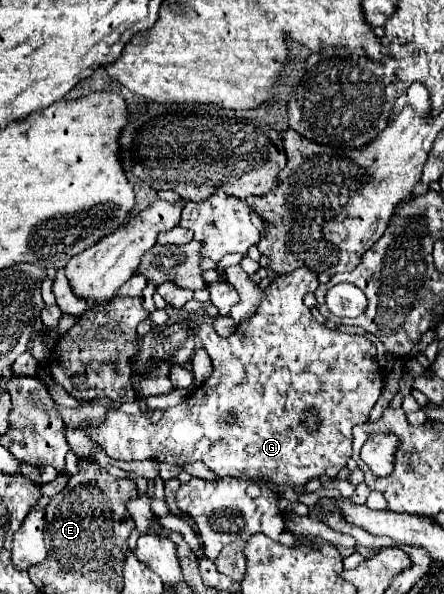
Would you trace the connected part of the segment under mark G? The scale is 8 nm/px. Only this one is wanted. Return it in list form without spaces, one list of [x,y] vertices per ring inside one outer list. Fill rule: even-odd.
[[[300,267],[300,269],[294,269],[292,273],[288,275],[282,275],[282,277],[276,277],[266,293],[264,293],[264,299],[262,303],[258,305],[258,311],[256,315],[252,315],[250,319],[242,321],[236,331],[230,335],[230,337],[220,337],[214,327],[210,323],[202,323],[200,329],[198,329],[198,337],[202,341],[202,347],[208,351],[210,359],[212,359],[212,375],[200,385],[200,389],[194,389],[192,395],[176,405],[176,407],[170,407],[166,409],[164,417],[158,421],[158,423],[152,423],[150,421],[150,409],[144,409],[140,415],[126,415],[122,413],[120,409],[108,409],[100,403],[94,403],[94,405],[84,405],[84,407],[76,407],[76,409],[68,409],[68,407],[56,407],[58,415],[62,417],[62,421],[68,425],[68,427],[74,427],[74,429],[82,429],[94,443],[98,443],[106,455],[114,461],[144,461],[144,459],[152,459],[152,461],[166,461],[166,463],[174,463],[174,465],[186,465],[186,463],[194,463],[194,461],[204,461],[210,469],[214,469],[220,477],[242,477],[242,479],[252,479],[252,481],[262,481],[262,483],[274,483],[274,485],[286,485],[290,489],[294,489],[294,493],[302,495],[306,493],[306,483],[312,479],[312,477],[322,477],[322,475],[328,475],[328,477],[336,477],[340,473],[340,469],[346,467],[348,459],[350,459],[350,447],[352,447],[352,427],[354,425],[362,425],[366,423],[368,419],[368,411],[376,405],[376,401],[380,399],[382,395],[382,389],[384,389],[384,375],[380,373],[380,365],[376,361],[376,347],[362,335],[344,335],[340,331],[332,331],[328,329],[326,325],[318,323],[312,315],[312,311],[304,305],[304,297],[310,293],[310,291],[316,291],[318,289],[318,277],[316,273],[312,273],[308,267]],[[308,411],[314,411],[318,415],[318,425],[316,429],[308,427],[304,417]]]

